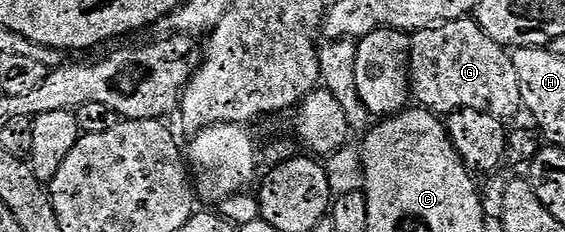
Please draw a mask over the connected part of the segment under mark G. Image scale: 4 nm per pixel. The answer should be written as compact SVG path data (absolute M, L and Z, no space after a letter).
M475 19L446 21L429 29L420 29L411 37L411 60L409 62L409 80L420 106L432 111L447 109L458 111L472 109L488 113L500 119L508 119L515 112L520 112L521 83L517 79L517 67L514 56L506 48L490 38Z

